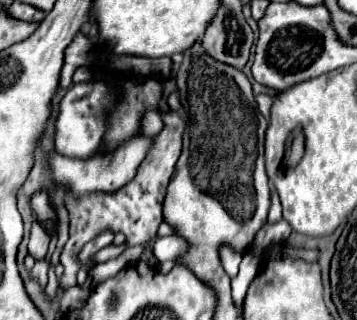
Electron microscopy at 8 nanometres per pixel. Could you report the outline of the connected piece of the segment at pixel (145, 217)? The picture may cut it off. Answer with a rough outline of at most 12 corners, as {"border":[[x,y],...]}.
{"border":[[160,111],[136,179],[68,199],[62,291],[76,285],[80,249],[106,227],[148,247],[180,157],[184,121]]}

